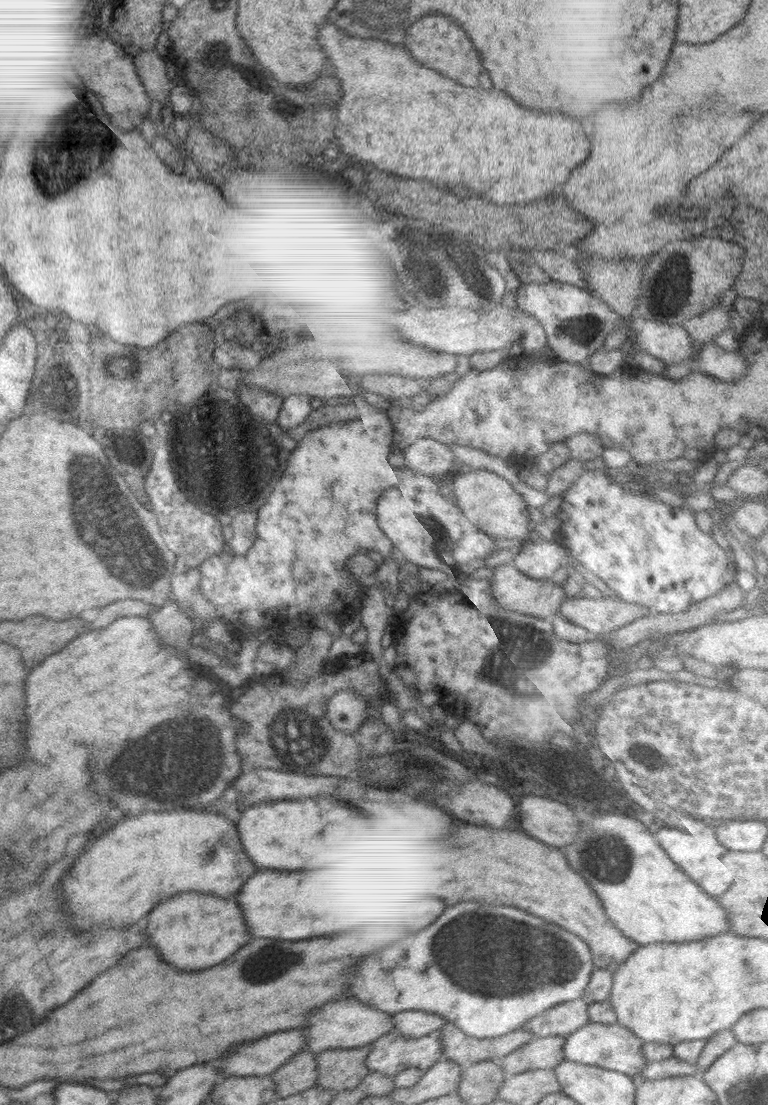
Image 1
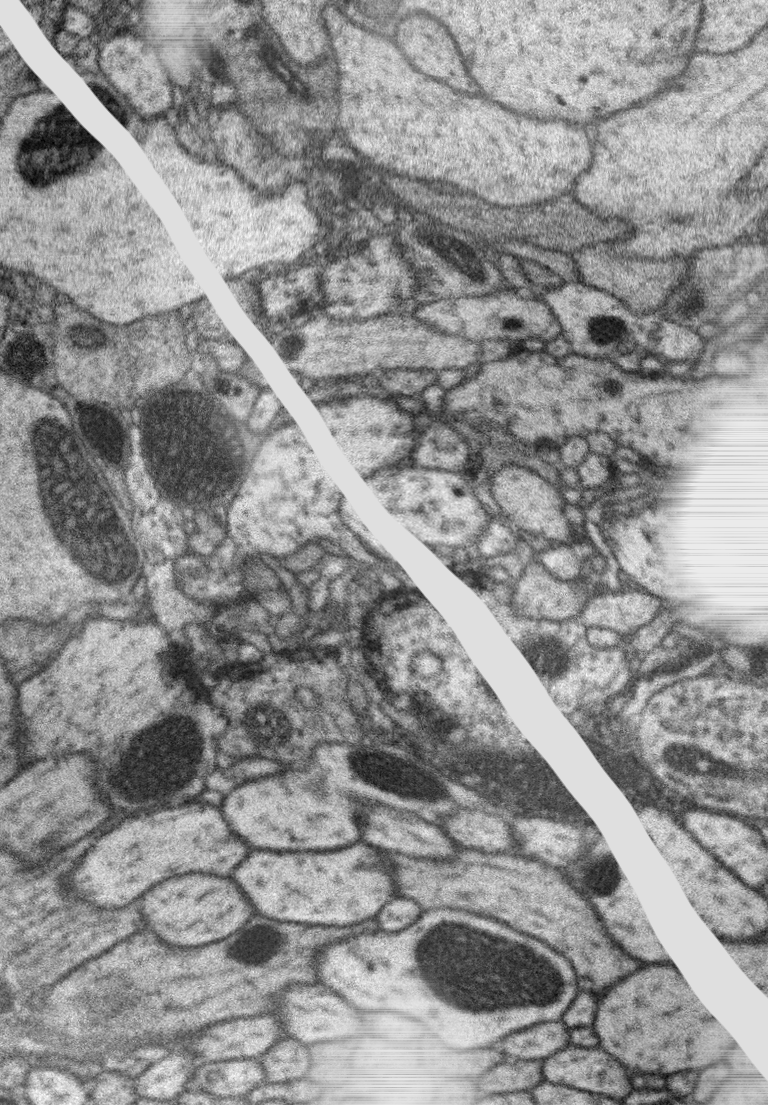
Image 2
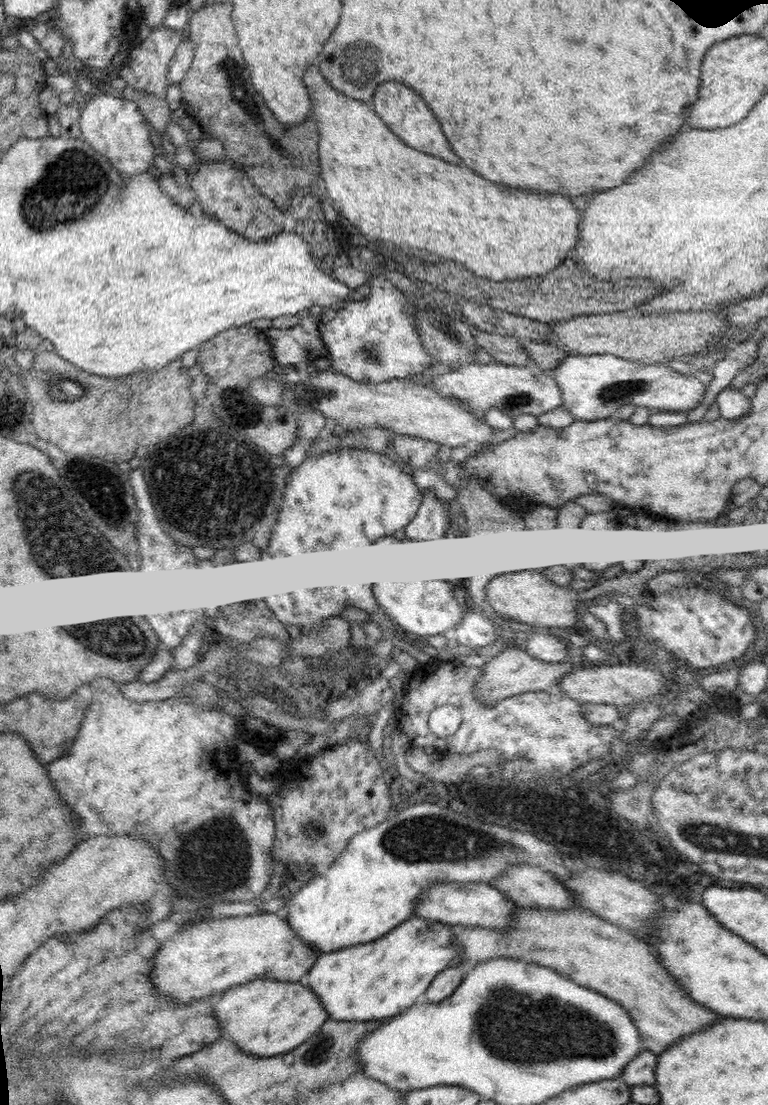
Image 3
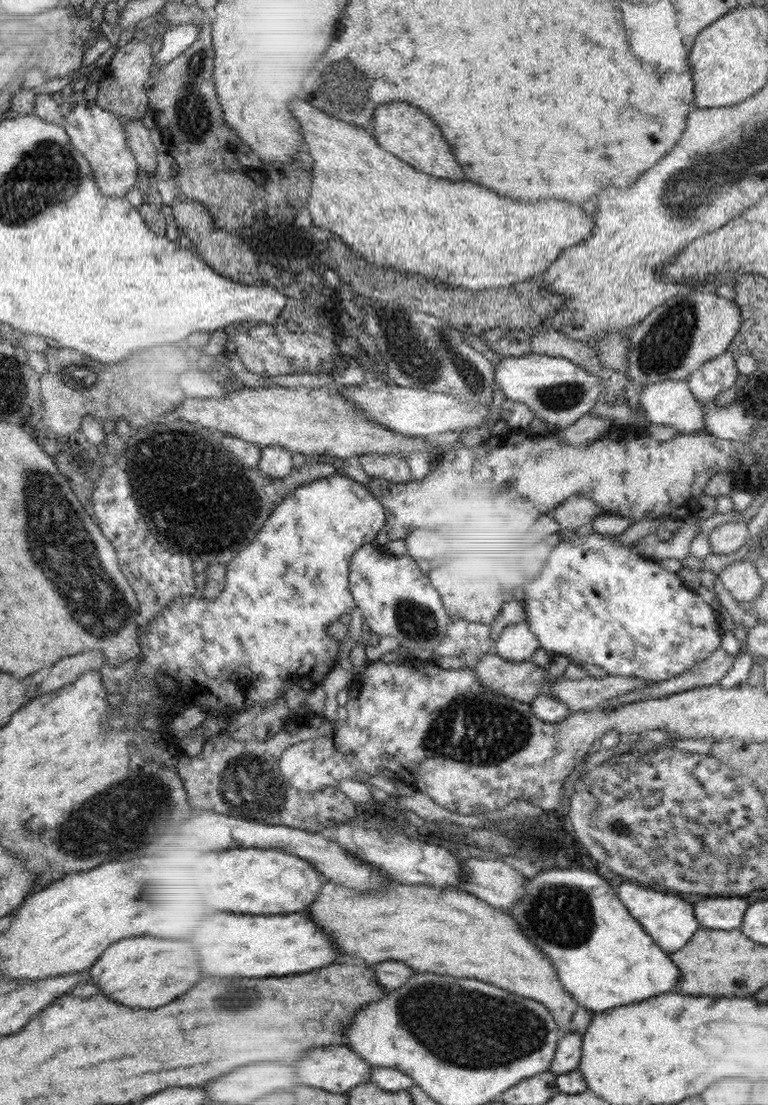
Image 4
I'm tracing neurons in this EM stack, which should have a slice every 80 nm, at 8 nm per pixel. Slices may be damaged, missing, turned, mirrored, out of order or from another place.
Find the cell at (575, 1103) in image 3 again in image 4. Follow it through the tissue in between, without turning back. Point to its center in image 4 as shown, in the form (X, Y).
(534, 1091)

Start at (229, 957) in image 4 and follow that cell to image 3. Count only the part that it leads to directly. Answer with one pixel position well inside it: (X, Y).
(387, 976)

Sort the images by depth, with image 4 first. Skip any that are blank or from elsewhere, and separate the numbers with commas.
4, 1, 2, 3

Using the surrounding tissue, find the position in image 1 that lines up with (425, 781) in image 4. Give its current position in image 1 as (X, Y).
(469, 715)

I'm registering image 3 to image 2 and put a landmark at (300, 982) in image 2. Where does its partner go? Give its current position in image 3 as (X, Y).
(361, 1079)

